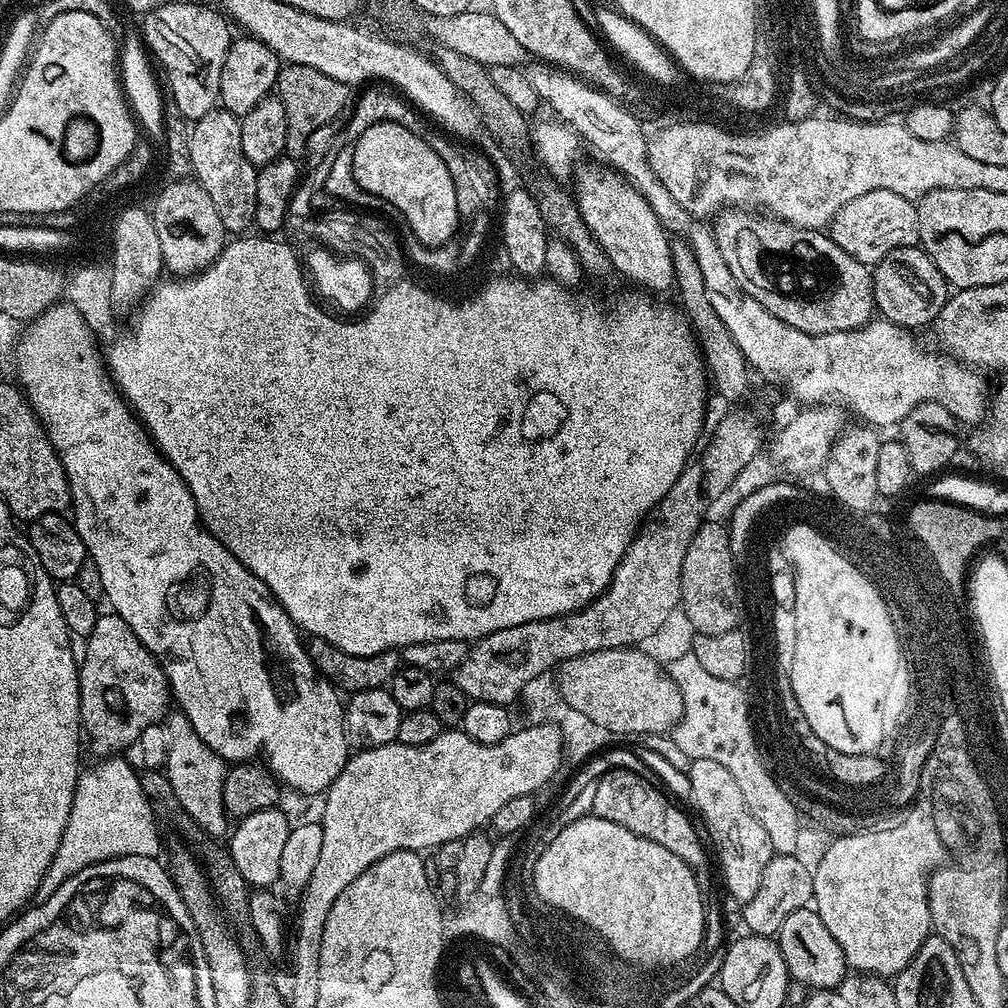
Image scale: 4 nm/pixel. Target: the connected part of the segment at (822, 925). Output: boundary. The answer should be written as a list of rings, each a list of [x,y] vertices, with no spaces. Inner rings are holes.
[[[811,907],[794,910],[794,914],[790,914],[786,922],[782,922],[778,943],[789,977],[804,984],[808,990],[835,989],[840,986],[836,984],[843,982],[844,972],[849,971],[842,946],[838,946],[834,934],[826,930],[826,922],[822,922],[822,918]]]

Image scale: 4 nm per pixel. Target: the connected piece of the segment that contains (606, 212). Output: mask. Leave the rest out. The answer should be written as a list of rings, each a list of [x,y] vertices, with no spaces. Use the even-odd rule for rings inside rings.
[[[599,163],[582,164],[574,172],[575,206],[580,212],[582,222],[598,242],[598,246],[604,248],[604,253],[610,258],[613,269],[617,273],[621,272],[626,279],[641,284],[644,287],[641,289],[649,293],[660,294],[656,292],[668,291],[671,293],[676,282],[672,248],[667,233],[658,222],[654,210],[650,210],[646,198],[642,198],[635,184],[625,180],[611,167],[601,166]]]

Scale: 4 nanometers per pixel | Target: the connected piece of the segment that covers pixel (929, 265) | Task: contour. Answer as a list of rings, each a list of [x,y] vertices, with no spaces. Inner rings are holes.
[[[920,246],[897,249],[871,269],[871,277],[875,311],[891,324],[909,330],[917,330],[916,328],[930,323],[931,320],[933,323],[946,306],[950,295],[950,285],[942,270],[934,266],[932,259]]]

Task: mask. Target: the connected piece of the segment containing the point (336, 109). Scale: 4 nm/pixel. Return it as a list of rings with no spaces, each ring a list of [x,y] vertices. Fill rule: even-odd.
[[[284,64],[276,75],[275,95],[280,97],[282,107],[286,109],[286,146],[285,153],[293,158],[300,158],[308,139],[319,128],[324,128],[344,107],[347,109],[349,85],[338,82],[338,78],[330,78],[330,74],[322,74],[322,70],[314,70],[314,66],[301,64]]]

